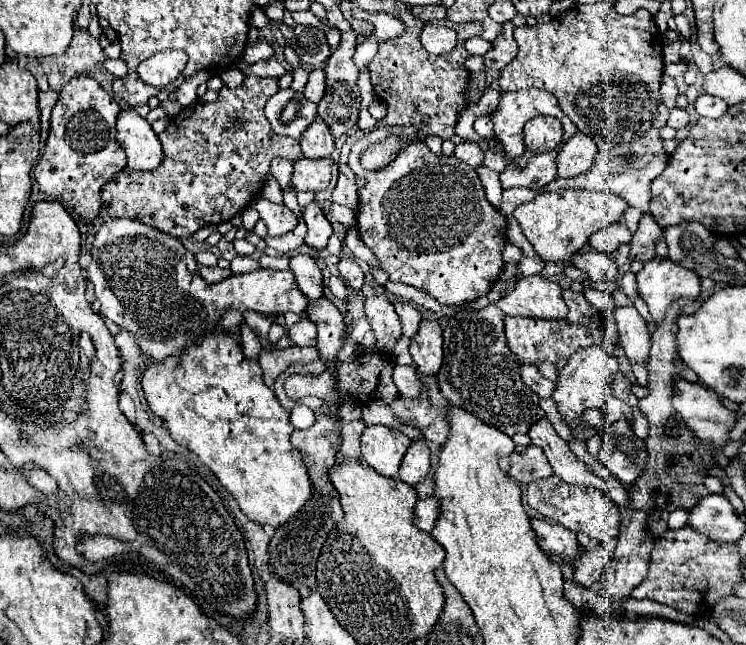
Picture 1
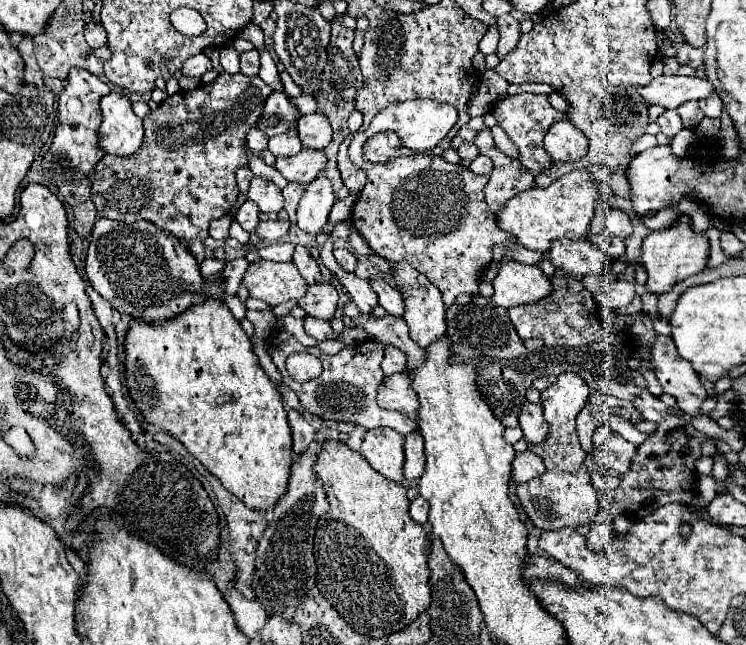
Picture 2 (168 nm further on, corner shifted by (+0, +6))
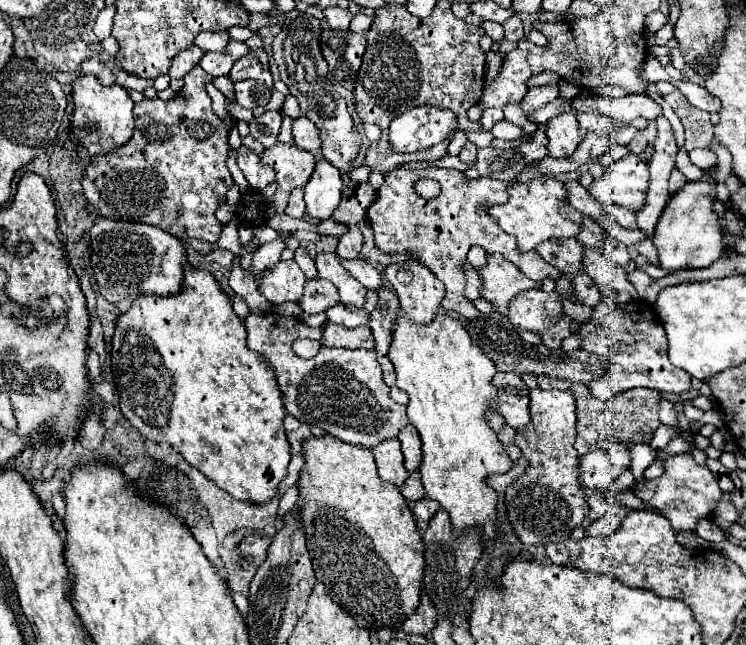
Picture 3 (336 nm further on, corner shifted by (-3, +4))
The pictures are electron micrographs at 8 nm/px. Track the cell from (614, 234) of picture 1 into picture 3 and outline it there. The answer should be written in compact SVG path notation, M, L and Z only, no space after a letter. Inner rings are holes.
M610 206L610 216L626 230L636 228L636 214L630 210L622 210L622 206Z

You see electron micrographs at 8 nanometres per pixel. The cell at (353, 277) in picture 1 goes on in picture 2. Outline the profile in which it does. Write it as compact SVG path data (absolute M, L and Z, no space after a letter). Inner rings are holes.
M337 248L337 250L333 250L333 254L335 254L335 260L337 260L345 270L349 270L349 272L355 270L357 258L355 258L347 248Z

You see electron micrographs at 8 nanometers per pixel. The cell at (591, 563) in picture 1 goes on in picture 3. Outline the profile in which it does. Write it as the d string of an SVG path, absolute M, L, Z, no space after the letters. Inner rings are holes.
M606 514L602 518L598 518L596 522L592 522L588 528L586 528L586 536L610 536L614 534L618 528L620 528L620 518L614 516L614 514Z

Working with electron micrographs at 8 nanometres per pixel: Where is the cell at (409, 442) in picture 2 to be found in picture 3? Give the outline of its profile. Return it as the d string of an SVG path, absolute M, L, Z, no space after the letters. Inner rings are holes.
M406 426L400 434L398 440L402 442L402 454L406 460L406 470L414 472L422 464L422 440L420 434L414 430L414 426Z

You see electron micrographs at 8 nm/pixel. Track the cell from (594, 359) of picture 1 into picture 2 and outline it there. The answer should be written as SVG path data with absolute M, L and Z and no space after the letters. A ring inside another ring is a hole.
M575 374L559 376L553 386L541 392L541 406L543 416L549 424L549 436L541 444L529 444L527 450L535 452L543 460L545 474L515 488L515 494L519 496L525 514L541 530L559 530L563 526L577 528L581 524L591 524L597 516L597 492L589 480L589 470L585 466L587 454L583 452L575 432L575 418L583 410L587 396L587 384L583 384L583 380Z

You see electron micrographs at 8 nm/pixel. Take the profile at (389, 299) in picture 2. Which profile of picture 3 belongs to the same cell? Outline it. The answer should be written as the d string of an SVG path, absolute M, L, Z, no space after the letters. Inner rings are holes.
M340 260L342 262L342 266L360 282L360 284L364 284L368 290L380 290L382 286L384 286L384 282L382 282L382 276L380 276L380 272L372 266L372 264L368 264L368 262L364 262L364 260Z

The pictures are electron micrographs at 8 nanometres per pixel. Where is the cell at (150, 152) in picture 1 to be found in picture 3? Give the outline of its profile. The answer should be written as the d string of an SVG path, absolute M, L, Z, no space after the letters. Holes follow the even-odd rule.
M80 76L72 84L74 94L74 114L72 114L72 134L80 140L80 144L88 150L90 158L98 154L108 154L112 150L118 150L118 146L124 146L130 142L134 134L134 102L130 100L126 88L112 84L110 88L102 86L94 76Z

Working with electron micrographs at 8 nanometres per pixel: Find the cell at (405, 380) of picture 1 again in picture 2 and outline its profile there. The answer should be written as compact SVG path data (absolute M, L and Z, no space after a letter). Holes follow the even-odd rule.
M385 346L385 358L381 362L381 368L383 368L385 376L403 372L405 370L405 364L407 364L407 356L403 352L399 352L399 348Z

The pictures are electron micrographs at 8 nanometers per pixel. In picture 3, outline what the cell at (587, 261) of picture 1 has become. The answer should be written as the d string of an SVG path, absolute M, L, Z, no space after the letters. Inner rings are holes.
M576 238L546 240L536 248L536 252L566 276L576 276L582 270L584 246L576 242Z

